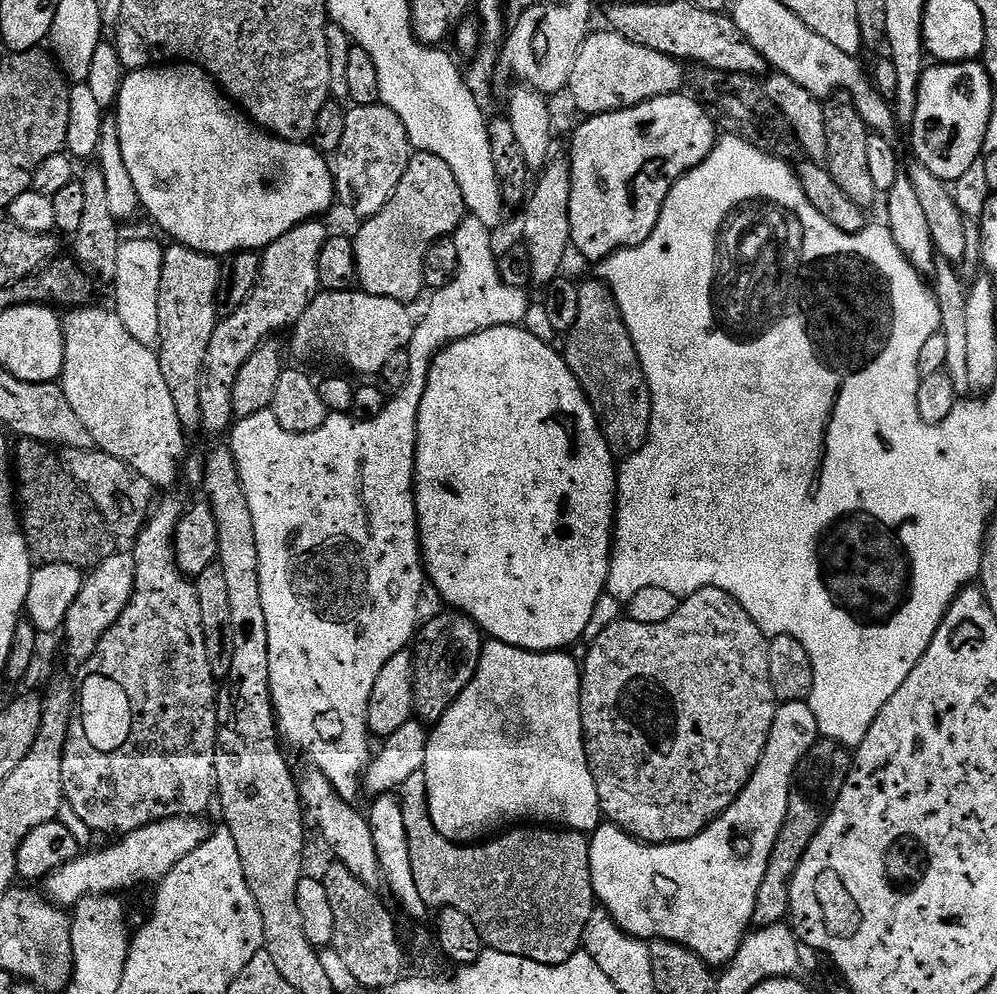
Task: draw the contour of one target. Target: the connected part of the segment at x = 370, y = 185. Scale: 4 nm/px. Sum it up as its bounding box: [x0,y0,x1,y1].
[334,103,413,218]

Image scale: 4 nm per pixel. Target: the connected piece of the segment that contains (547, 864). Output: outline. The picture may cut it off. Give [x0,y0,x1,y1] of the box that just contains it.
[398,772,598,964]

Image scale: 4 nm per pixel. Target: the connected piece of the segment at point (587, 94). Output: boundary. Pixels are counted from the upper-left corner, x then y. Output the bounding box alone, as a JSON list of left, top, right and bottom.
[567,30,685,116]

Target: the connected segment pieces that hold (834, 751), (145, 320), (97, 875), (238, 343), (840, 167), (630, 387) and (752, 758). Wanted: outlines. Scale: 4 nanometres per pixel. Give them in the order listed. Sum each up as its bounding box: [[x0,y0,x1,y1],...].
[[752,739,854,928],[114,239,165,350],[46,816,210,906],[198,219,330,433],[823,92,878,210],[564,278,652,456],[580,588,778,844]]

